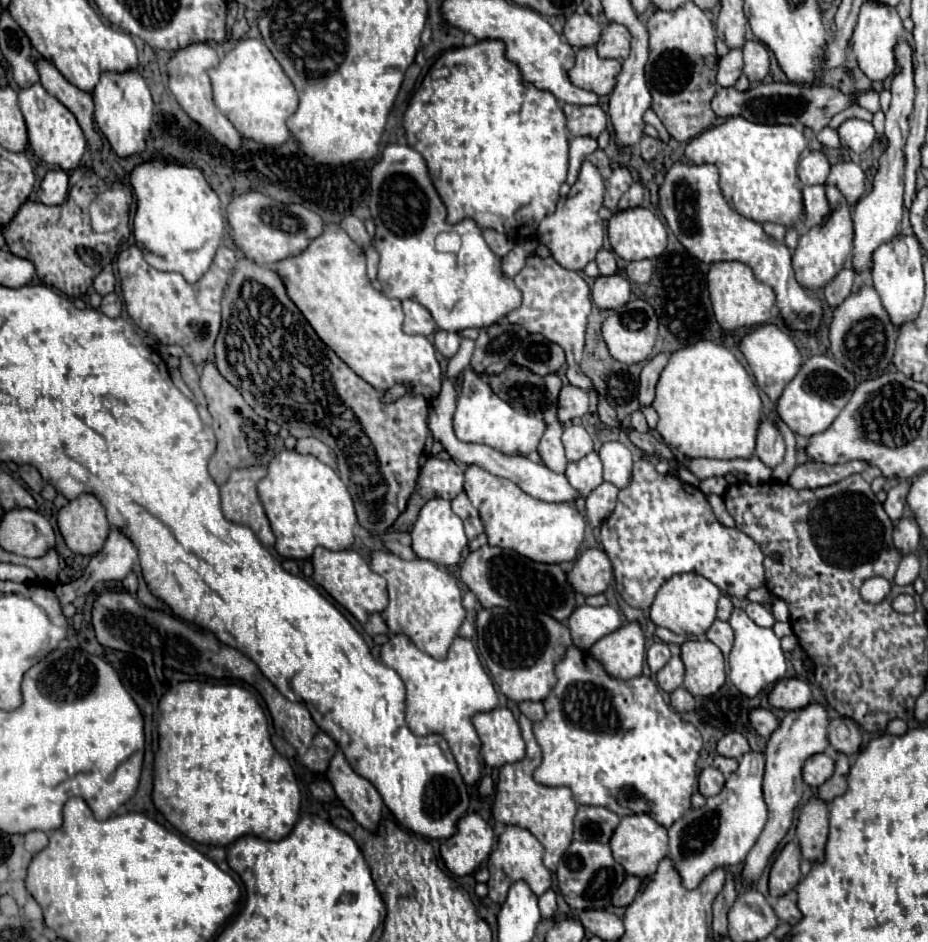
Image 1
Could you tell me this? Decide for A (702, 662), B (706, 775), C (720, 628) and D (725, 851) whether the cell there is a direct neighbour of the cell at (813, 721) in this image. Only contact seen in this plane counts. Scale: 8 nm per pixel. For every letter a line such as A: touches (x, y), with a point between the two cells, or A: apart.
A: apart
B: apart
C: apart
D: touches (766, 808)

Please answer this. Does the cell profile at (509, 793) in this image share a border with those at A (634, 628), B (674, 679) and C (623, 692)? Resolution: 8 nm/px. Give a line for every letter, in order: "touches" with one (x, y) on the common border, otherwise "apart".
A: apart
B: apart
C: touches (540, 763)

